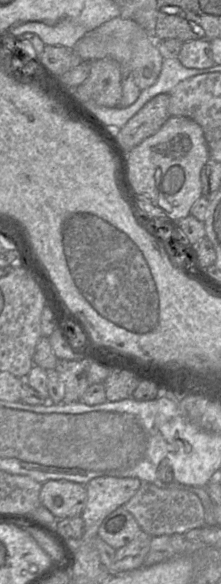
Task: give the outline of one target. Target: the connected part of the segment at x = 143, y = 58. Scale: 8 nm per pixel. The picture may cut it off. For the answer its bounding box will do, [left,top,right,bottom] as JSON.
[73,17,163,90]

